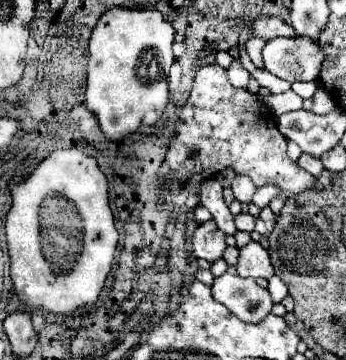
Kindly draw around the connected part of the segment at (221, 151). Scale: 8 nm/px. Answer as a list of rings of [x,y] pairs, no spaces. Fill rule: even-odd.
[[[207,65],[197,71],[191,95],[177,115],[177,133],[159,169],[161,177],[177,171],[179,179],[189,181],[197,173],[215,177],[223,167],[235,167],[239,175],[249,175],[257,187],[275,183],[291,195],[315,187],[315,177],[288,157],[287,139],[271,123],[269,107],[247,89],[233,87],[223,67]]]

